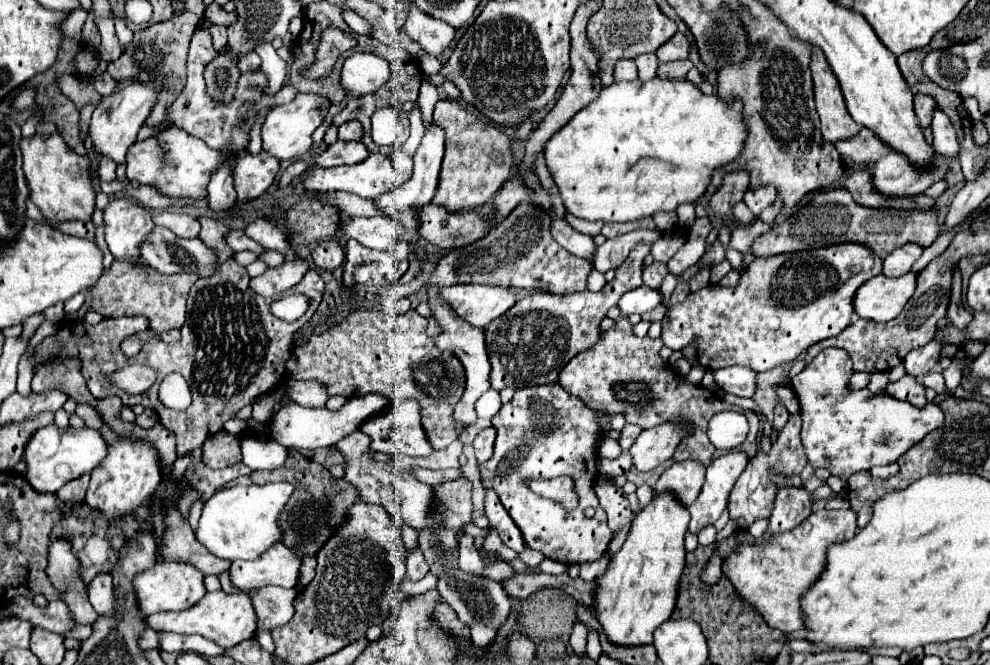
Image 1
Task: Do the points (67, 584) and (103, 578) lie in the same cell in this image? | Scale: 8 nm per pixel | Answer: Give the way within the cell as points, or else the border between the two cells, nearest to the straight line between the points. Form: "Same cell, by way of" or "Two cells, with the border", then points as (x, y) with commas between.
Two cells, with the border (87, 585), (88, 600), (91, 602), (93, 609), (100, 616)

